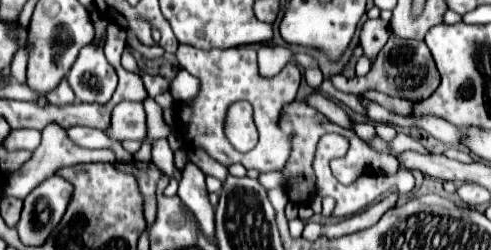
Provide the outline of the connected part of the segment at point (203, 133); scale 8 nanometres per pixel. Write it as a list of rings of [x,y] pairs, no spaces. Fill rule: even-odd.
[[[179,44],[175,56],[181,68],[185,68],[189,74],[199,78],[199,94],[191,100],[181,102],[181,110],[183,106],[189,106],[187,114],[179,112],[181,120],[185,122],[185,130],[181,130],[183,144],[187,148],[201,148],[223,166],[231,166],[239,162],[247,170],[257,168],[259,172],[285,168],[287,164],[285,160],[291,152],[289,150],[291,142],[287,140],[287,136],[283,136],[283,130],[279,128],[279,116],[283,106],[295,100],[299,82],[301,82],[299,68],[289,62],[277,76],[261,78],[257,72],[257,52],[247,46],[227,48],[227,50],[197,50],[187,44]],[[237,100],[251,102],[255,126],[259,130],[259,144],[247,154],[235,152],[227,142],[227,138],[223,136],[223,120],[225,120],[227,108],[231,106],[231,102],[237,102]]]

